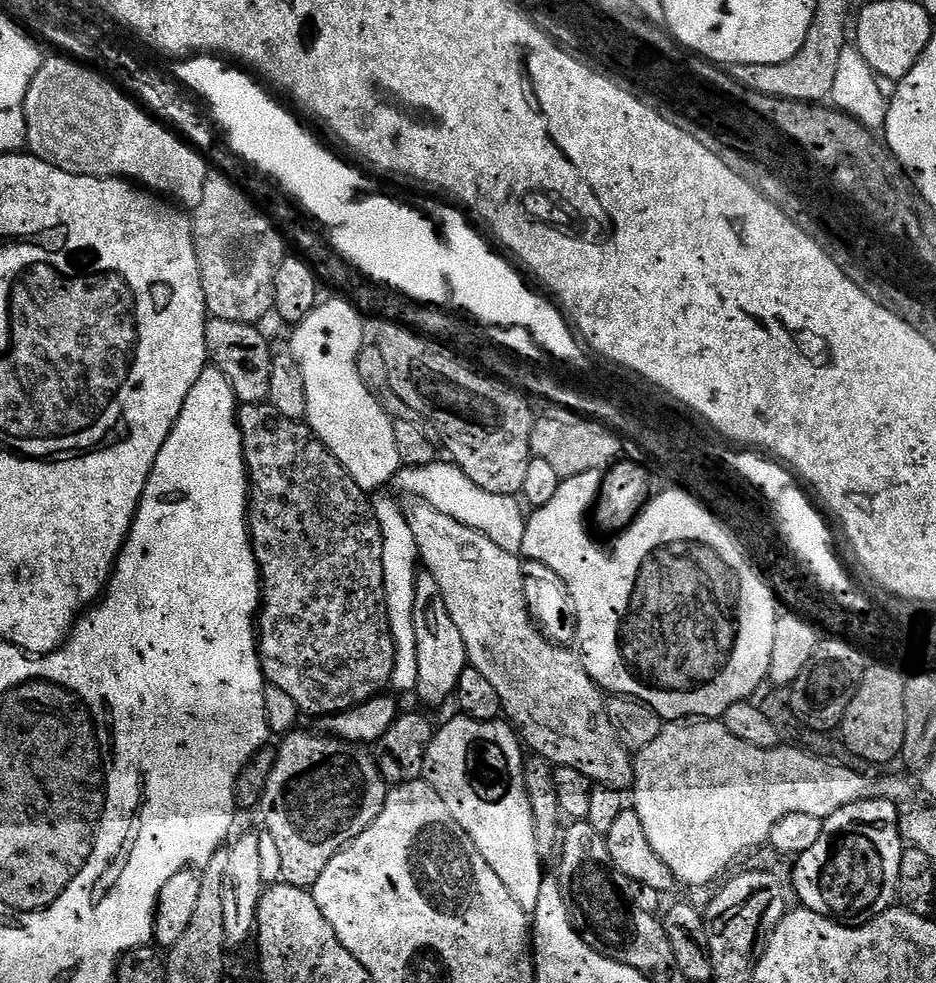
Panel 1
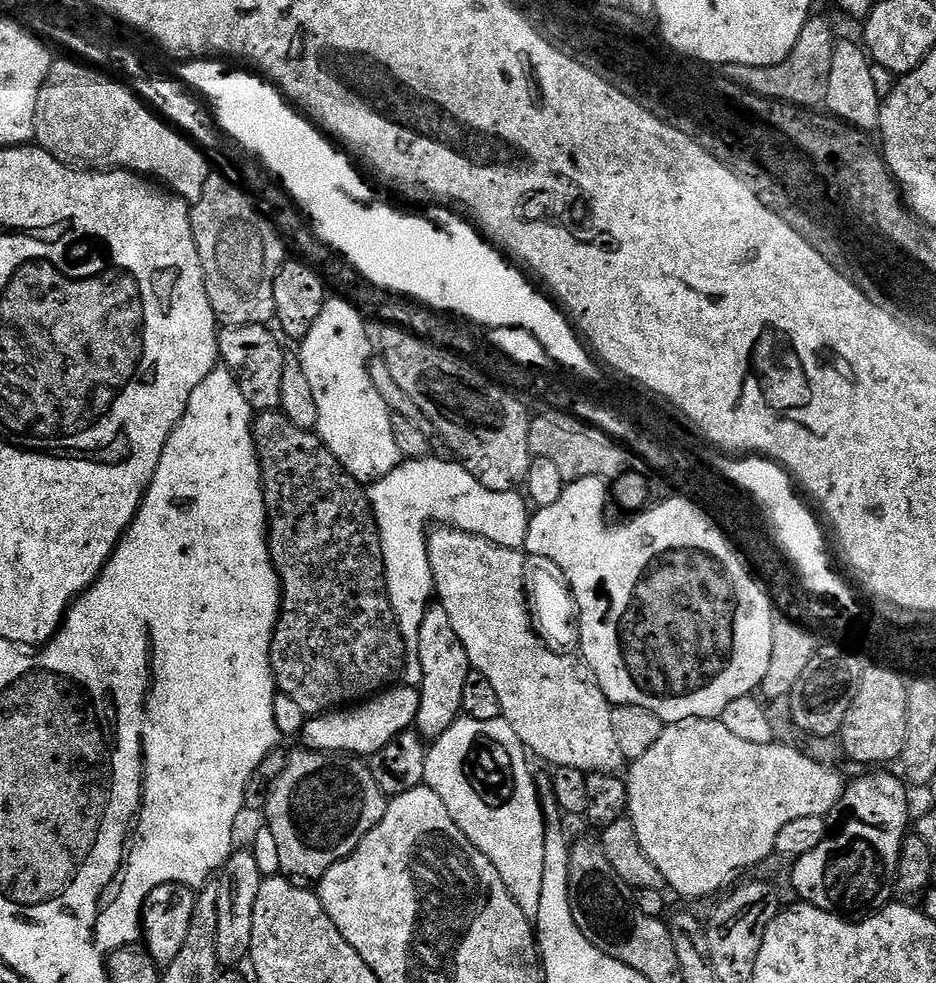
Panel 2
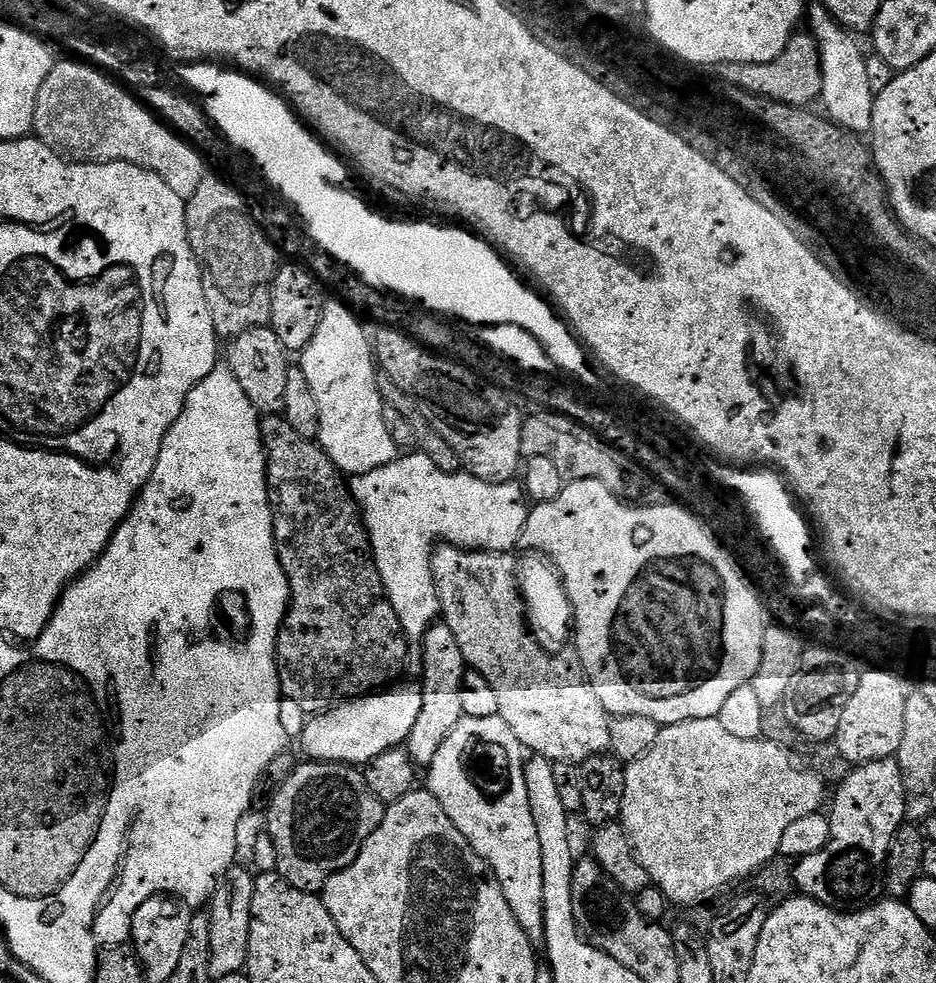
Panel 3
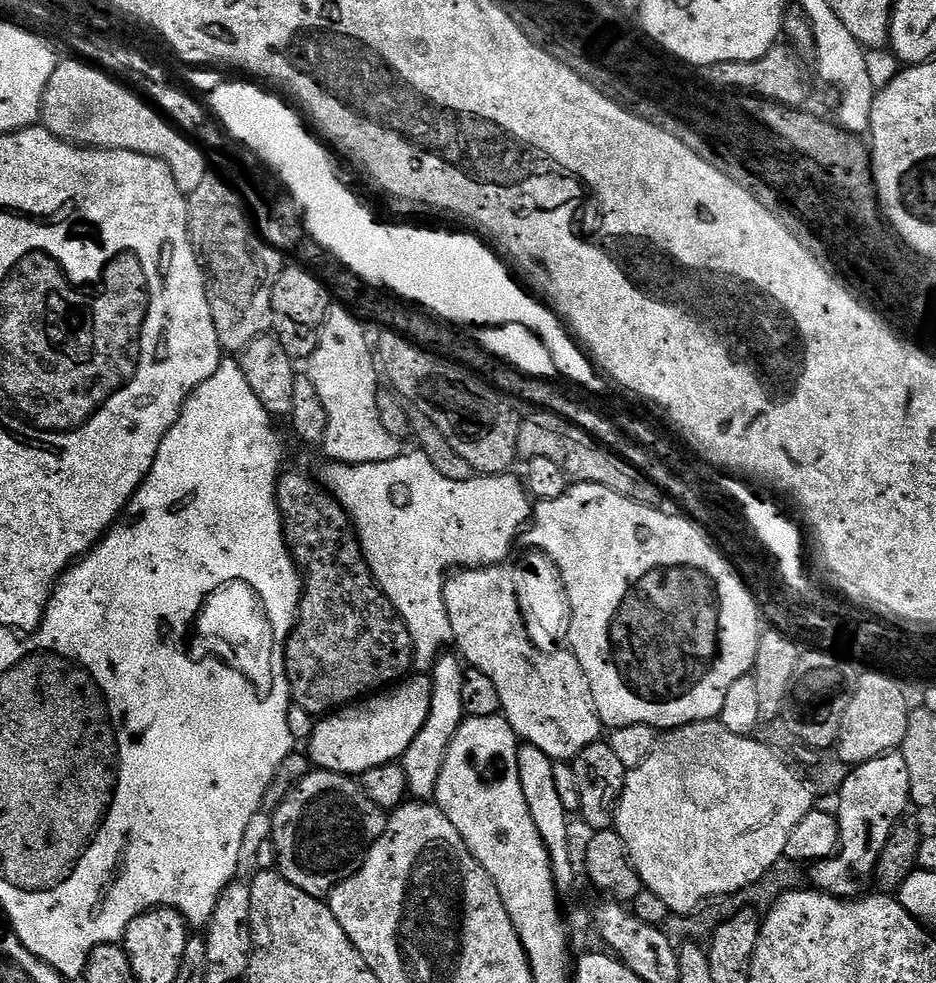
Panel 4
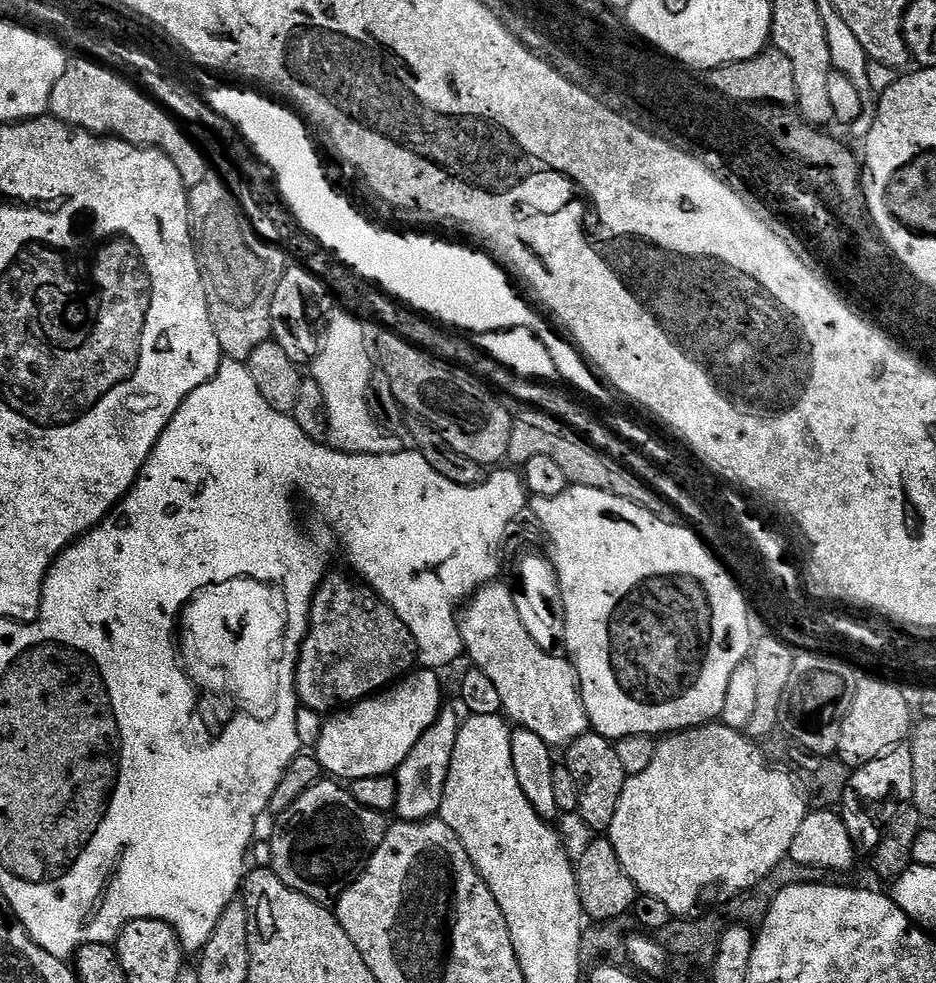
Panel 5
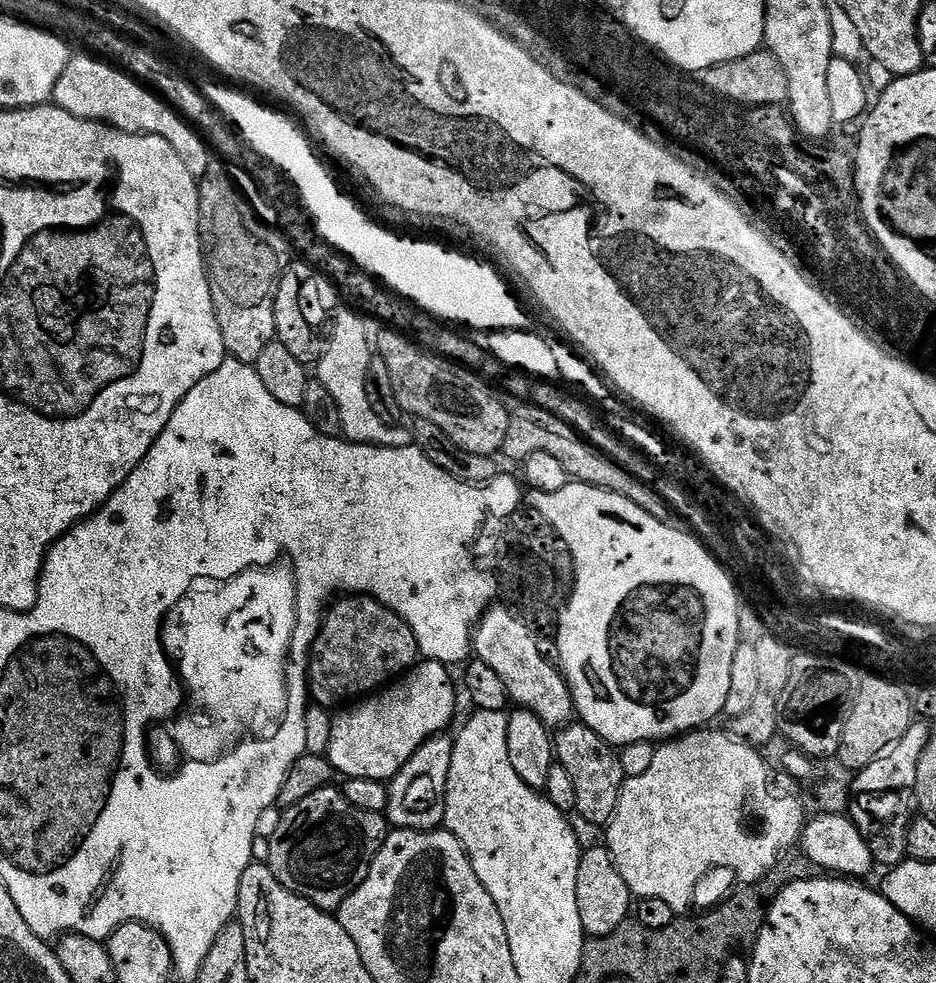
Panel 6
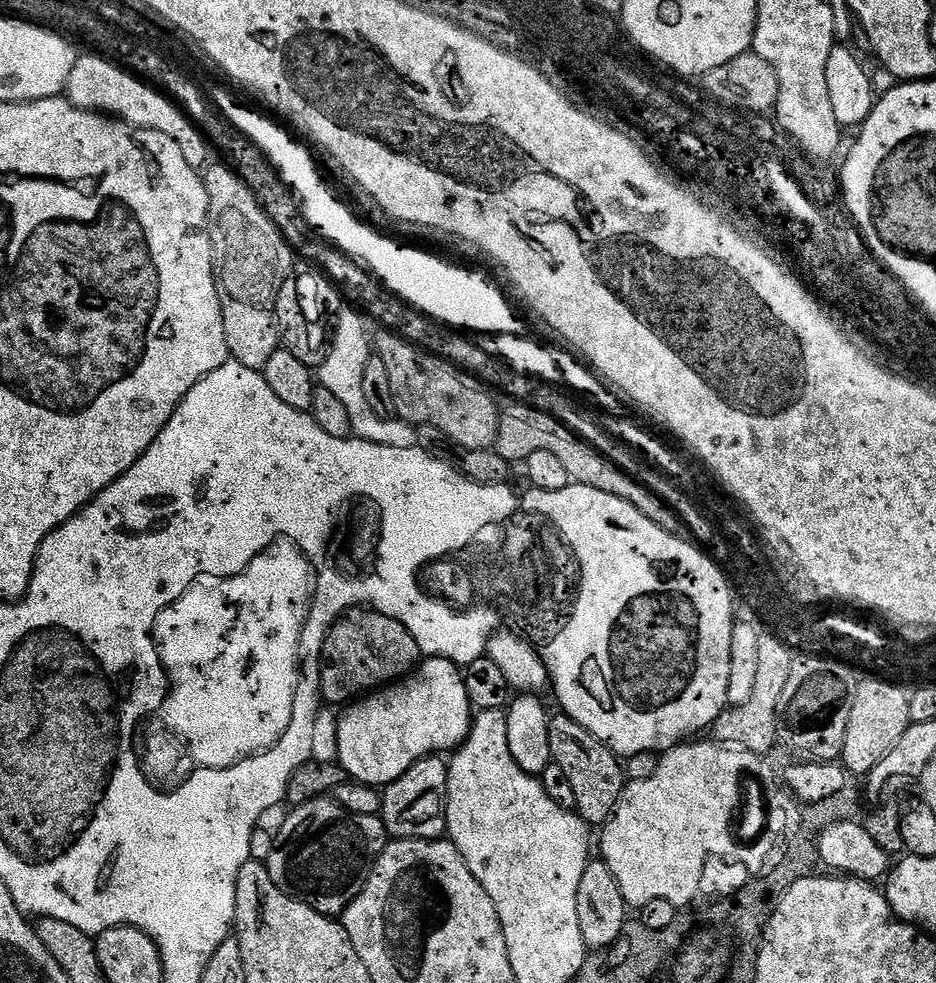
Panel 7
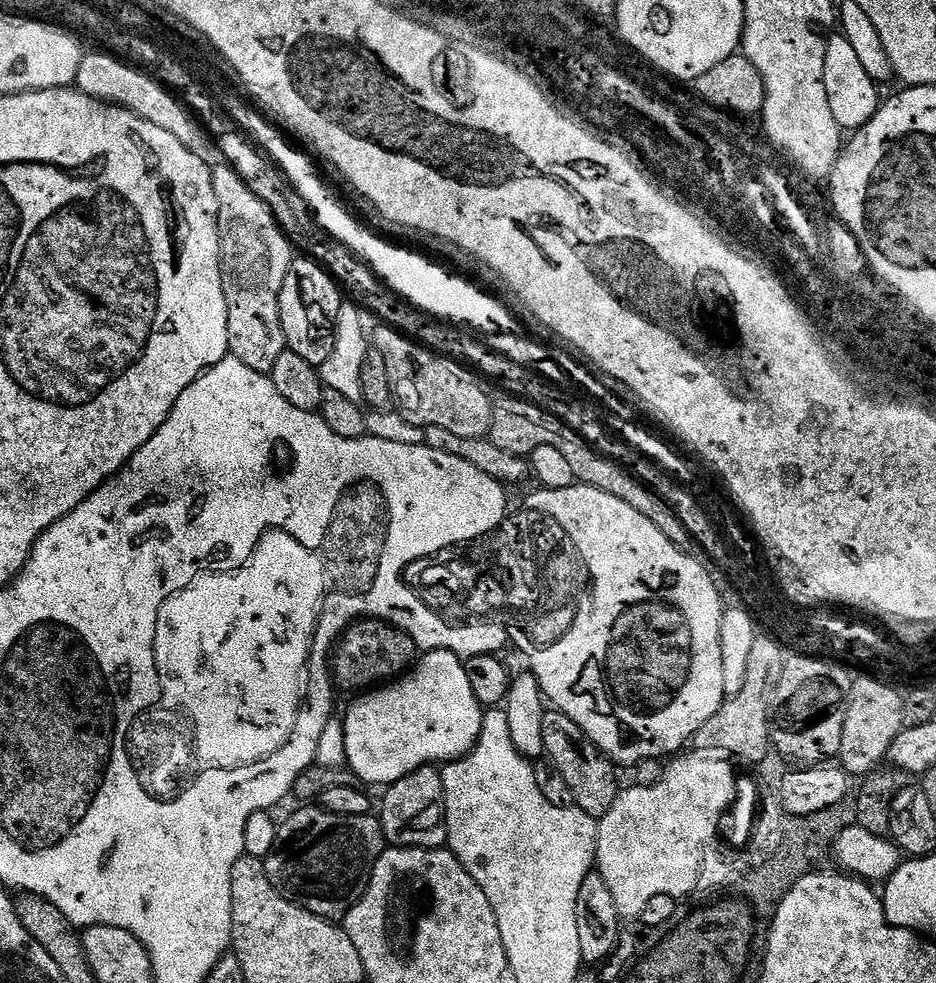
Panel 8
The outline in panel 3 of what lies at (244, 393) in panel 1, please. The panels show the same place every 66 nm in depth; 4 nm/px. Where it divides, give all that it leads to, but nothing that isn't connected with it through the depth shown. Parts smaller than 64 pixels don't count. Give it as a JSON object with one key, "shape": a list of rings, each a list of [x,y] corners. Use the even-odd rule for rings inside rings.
{"shape":[[[270,326],[251,328],[246,334],[235,337],[228,348],[226,366],[238,378],[238,386],[246,390],[246,398],[264,416],[283,413],[286,402],[286,378],[290,367],[290,353],[282,346],[278,334]]]}

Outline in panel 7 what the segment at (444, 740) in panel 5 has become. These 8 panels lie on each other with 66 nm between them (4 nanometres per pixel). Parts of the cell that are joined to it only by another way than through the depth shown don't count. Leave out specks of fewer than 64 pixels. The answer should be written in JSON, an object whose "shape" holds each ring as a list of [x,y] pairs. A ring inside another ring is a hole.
{"shape":[[[433,754],[414,762],[402,778],[383,789],[380,802],[380,816],[384,821],[389,837],[397,840],[439,840],[448,827],[448,764],[445,757]]]}

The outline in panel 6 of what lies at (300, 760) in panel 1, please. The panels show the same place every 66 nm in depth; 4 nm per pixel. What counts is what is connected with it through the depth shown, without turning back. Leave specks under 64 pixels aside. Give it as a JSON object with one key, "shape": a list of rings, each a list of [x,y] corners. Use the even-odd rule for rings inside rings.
{"shape":[[[329,786],[315,790],[309,797],[296,805],[281,811],[281,821],[270,837],[270,856],[268,868],[294,894],[306,898],[314,906],[318,906],[329,914],[335,913],[366,882],[366,874],[370,874],[370,866],[382,850],[390,831],[390,825],[381,814],[370,814],[370,810],[358,810],[358,806],[350,806],[346,802],[343,791],[339,787]]]}

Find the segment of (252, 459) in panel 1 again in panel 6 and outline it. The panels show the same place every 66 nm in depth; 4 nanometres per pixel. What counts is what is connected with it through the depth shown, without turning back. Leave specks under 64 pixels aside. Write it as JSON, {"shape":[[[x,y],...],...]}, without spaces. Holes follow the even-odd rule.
{"shape":[[[344,594],[325,611],[320,633],[312,643],[308,695],[313,705],[336,710],[403,677],[416,667],[420,659],[414,630],[406,626],[401,616],[370,596]]]}

